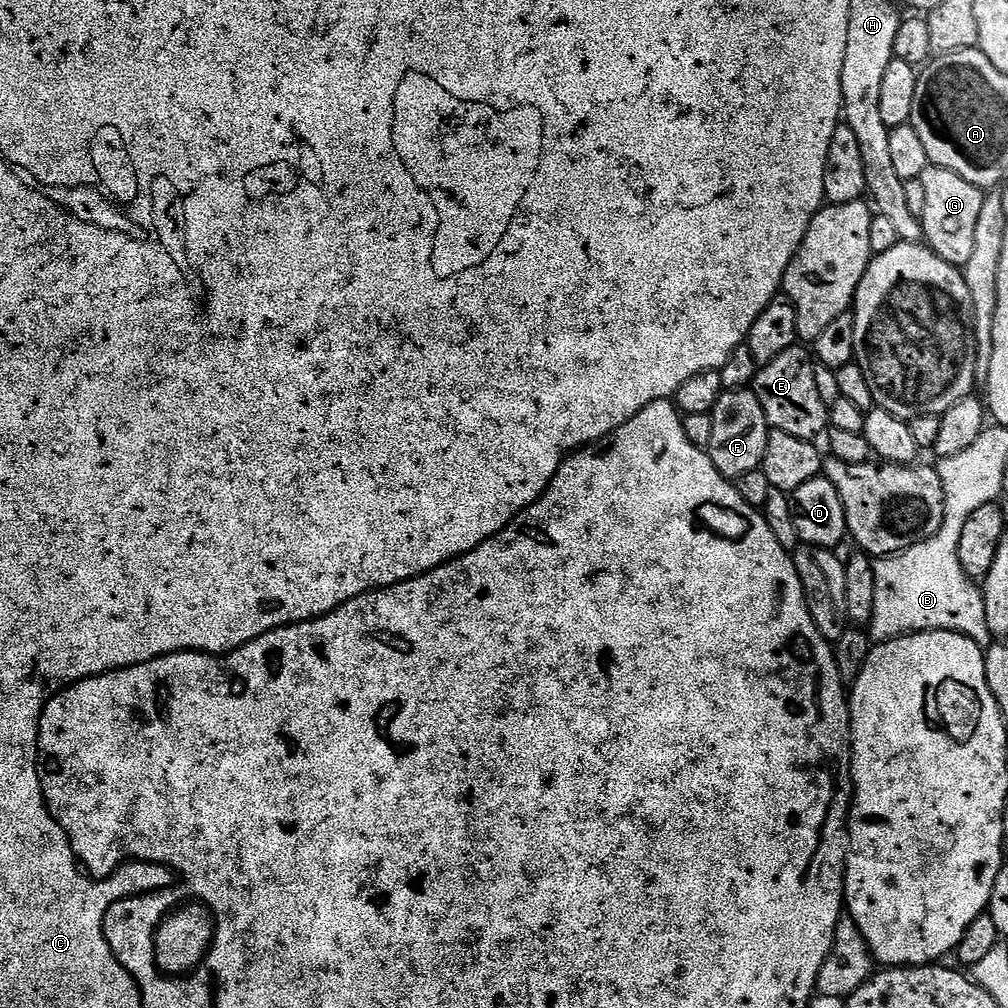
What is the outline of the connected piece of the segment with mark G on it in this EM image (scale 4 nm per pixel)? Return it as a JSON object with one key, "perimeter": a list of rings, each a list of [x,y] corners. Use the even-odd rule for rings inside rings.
{"perimeter":[[[929,166],[919,179],[926,193],[926,207],[919,216],[924,228],[923,243],[938,254],[938,258],[963,269],[974,250],[974,234],[986,195],[985,189],[966,182],[966,178],[954,174],[954,170],[935,166]]]}

